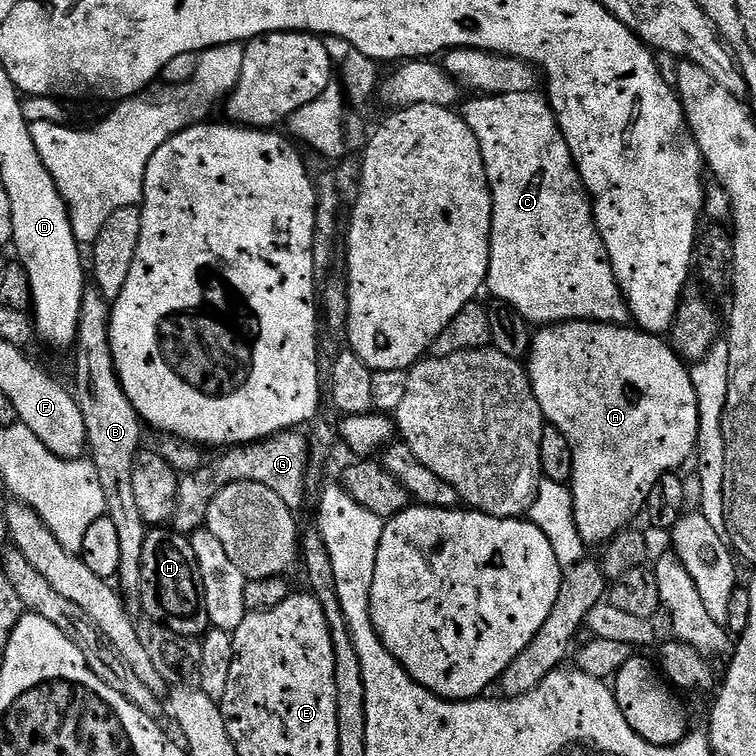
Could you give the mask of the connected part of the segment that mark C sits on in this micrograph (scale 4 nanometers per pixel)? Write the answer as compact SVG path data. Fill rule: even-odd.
M539 91L527 92L526 94L502 94L501 96L485 96L477 95L476 100L469 102L465 108L462 108L462 115L465 122L470 126L470 130L474 130L474 138L478 138L478 146L482 150L482 162L486 166L486 178L488 179L488 188L492 192L492 233L490 234L490 266L488 267L488 279L486 281L487 291L492 291L491 294L495 299L506 302L510 306L514 306L514 310L518 310L518 314L522 314L522 318L526 318L529 325L532 326L547 326L549 324L560 324L563 320L597 320L600 324L622 324L627 325L630 320L628 311L628 301L624 298L624 291L620 289L620 284L616 280L616 275L612 269L612 263L608 257L606 246L602 242L600 232L596 228L596 215L592 212L592 198L588 194L587 188L584 187L584 179L580 177L580 169L577 168L574 158L570 154L570 146L566 146L566 138L562 134L562 130L558 126L556 116L552 112L552 105Z

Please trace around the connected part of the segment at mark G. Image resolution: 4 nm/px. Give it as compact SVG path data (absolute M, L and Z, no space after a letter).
M289 430L287 432L277 432L275 436L270 436L266 440L257 440L255 444L246 444L243 446L232 446L227 449L216 461L205 463L194 472L180 476L180 485L178 486L178 498L176 499L176 509L172 515L170 524L175 531L181 534L191 534L201 531L208 522L208 507L215 496L222 491L228 484L240 482L258 482L262 486L270 486L282 502L293 510L299 510L304 504L304 491L308 488L308 452L310 456L310 440L307 435L303 436L303 431Z

